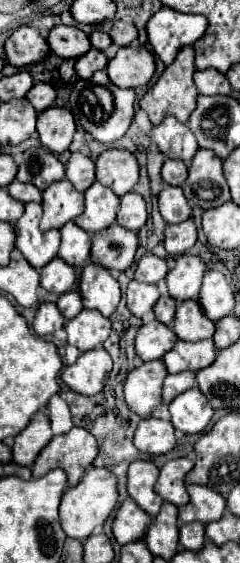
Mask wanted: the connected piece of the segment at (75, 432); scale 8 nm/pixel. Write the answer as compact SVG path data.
M74 427L70 433L52 437L42 453L38 455L32 475L42 477L52 469L64 469L68 475L68 483L78 485L84 471L92 465L98 455L98 443L88 429Z

